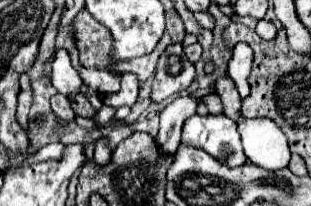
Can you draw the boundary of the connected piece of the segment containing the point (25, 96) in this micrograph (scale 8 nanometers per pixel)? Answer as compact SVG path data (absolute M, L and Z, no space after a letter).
M24 74L20 78L20 94L18 94L18 122L20 126L26 130L28 128L28 112L30 112L30 106L34 102L34 96L32 96L32 86L30 86L30 80L28 76Z

